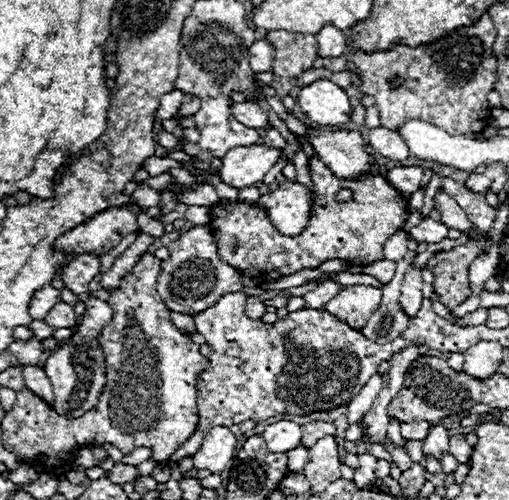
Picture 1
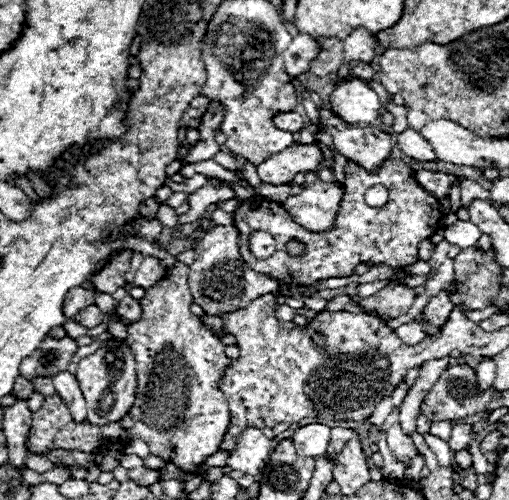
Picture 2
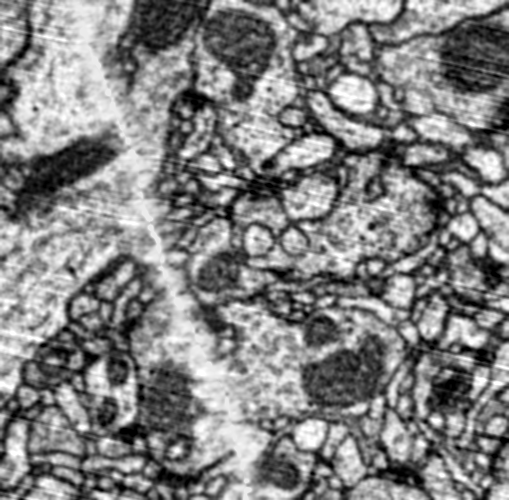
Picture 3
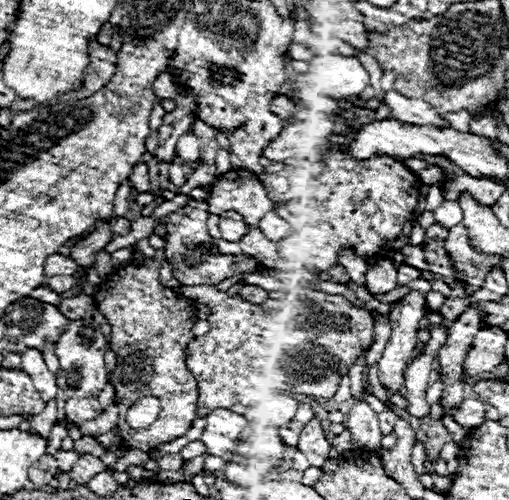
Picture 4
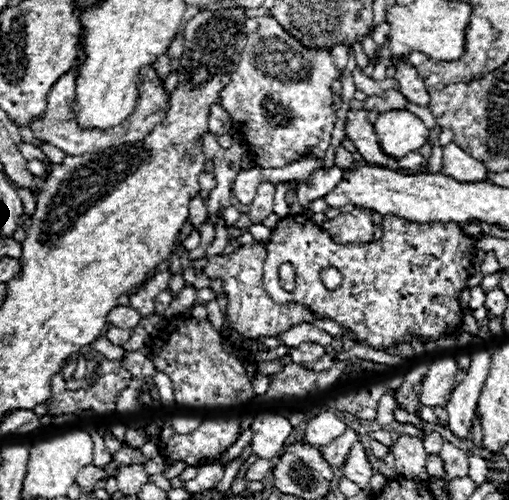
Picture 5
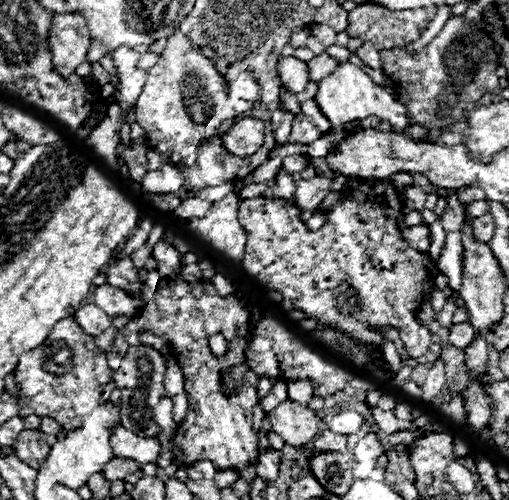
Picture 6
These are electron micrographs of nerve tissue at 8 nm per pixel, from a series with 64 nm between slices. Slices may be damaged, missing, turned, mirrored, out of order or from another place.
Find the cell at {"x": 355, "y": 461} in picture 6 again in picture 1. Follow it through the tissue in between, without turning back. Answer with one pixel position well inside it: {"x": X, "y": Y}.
{"x": 323, "y": 467}

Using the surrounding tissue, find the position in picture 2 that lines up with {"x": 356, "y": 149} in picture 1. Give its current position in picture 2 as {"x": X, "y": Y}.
{"x": 386, "y": 151}

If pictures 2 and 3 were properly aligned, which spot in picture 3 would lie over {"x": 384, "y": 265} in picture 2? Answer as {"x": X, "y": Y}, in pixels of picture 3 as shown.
{"x": 382, "y": 259}

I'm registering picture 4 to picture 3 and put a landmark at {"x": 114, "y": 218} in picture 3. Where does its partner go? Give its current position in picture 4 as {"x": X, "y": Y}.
{"x": 92, "y": 182}

